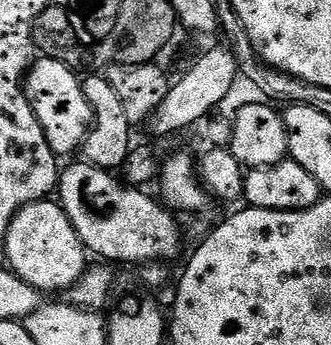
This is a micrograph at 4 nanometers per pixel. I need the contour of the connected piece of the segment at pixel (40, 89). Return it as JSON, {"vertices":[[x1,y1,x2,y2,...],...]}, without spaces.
{"vertices":[[45,55,29,66,23,82,24,91,39,119,39,127,43,127,43,135,47,135,51,151,61,159,76,149,78,152,93,128,93,108,91,103,87,103,87,95,81,86,82,78,73,73,76,73,74,66,66,65,64,61,54,61,52,56]]}

